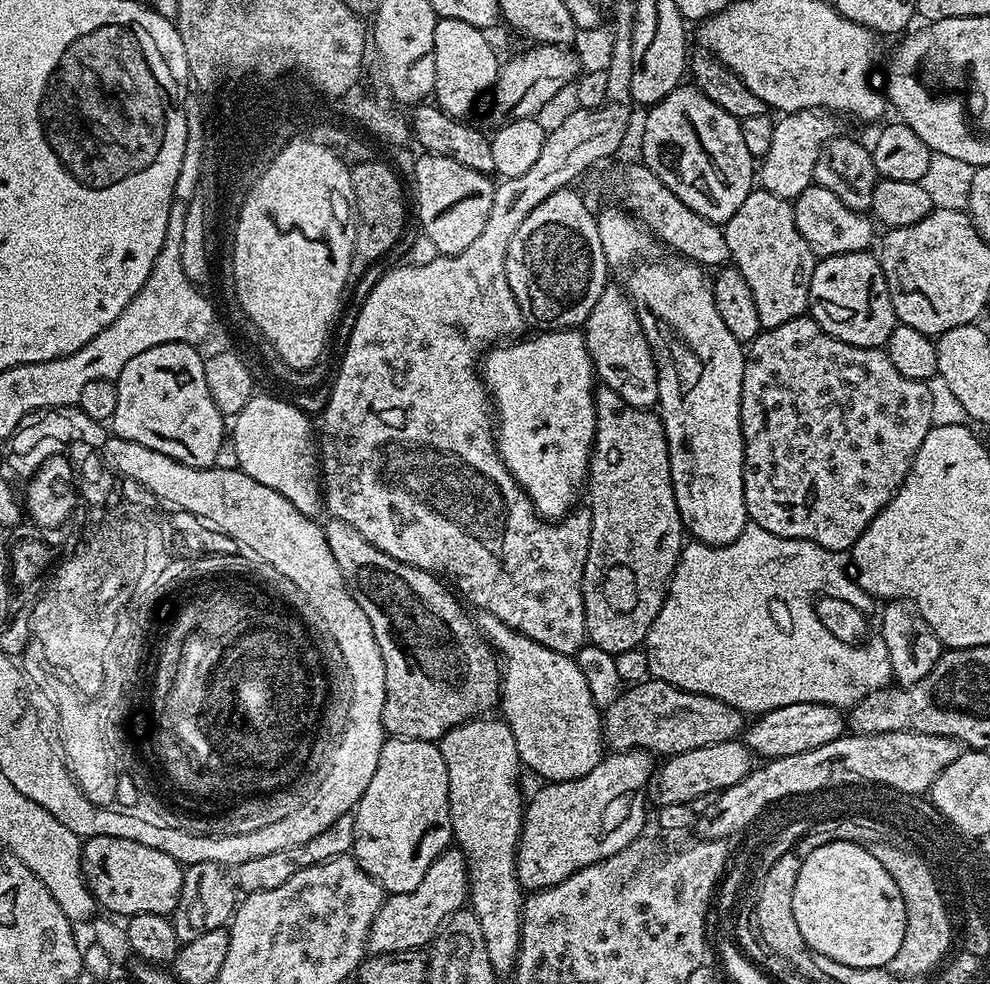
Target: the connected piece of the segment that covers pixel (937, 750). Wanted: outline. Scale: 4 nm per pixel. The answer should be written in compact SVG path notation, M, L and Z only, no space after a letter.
M911 731L907 733L906 740L908 744L902 749L893 744L895 737L890 734L870 734L862 736L859 734L845 734L836 740L836 752L840 752L840 768L848 768L850 774L859 774L872 776L877 785L884 785L885 788L893 792L901 793L905 796L920 796L927 793L932 787L934 778L954 762L962 751L960 741L955 740L952 736L931 736L921 732Z

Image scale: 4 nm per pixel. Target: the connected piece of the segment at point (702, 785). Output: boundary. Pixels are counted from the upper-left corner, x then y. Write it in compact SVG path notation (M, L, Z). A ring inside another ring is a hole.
M734 739L730 742L714 742L714 746L698 746L698 750L686 750L677 756L667 757L661 764L664 765L661 768L659 765L654 772L657 805L690 804L692 800L701 797L702 794L707 794L711 791L721 793L724 789L734 786L746 778L754 769L754 753L747 744L739 739Z

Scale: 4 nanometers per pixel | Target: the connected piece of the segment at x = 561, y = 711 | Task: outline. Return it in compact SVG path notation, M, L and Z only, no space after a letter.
M487 614L479 617L478 627L498 655L502 708L504 704L502 719L510 726L510 734L514 734L514 746L518 746L521 765L527 771L529 768L537 772L544 782L577 780L590 774L597 755L595 752L599 750L600 744L602 748L602 712L596 707L590 686L586 686L586 678L575 659L526 638L506 626L506 622Z

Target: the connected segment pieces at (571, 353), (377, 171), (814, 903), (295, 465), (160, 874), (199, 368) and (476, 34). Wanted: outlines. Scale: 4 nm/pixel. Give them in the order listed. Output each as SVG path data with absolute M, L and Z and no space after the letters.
M558 328L555 330L537 331L537 336L529 340L516 338L511 342L501 342L488 349L484 353L478 371L480 379L484 381L484 387L488 389L490 403L494 409L494 435L496 438L496 449L500 451L500 457L504 465L510 470L510 474L520 484L520 489L532 500L536 511L543 519L555 522L568 515L569 511L577 507L576 499L582 496L586 488L588 478L588 460L592 456L592 443L596 433L596 394L598 377L595 368L592 366L592 358L588 353L588 347L584 341L583 331L575 328Z
M378 160L351 167L354 215L356 217L354 251L348 271L348 287L355 287L366 270L399 240L406 222L404 192L393 170Z
M822 843L801 862L793 894L794 919L816 956L834 958L851 968L882 968L906 938L906 902L902 890L863 843Z
M253 395L252 401L234 418L230 441L238 452L240 471L250 474L254 482L278 490L302 514L316 518L325 511L322 491L318 444L314 439L314 424L304 417L300 408L279 400L276 396Z
M87 837L80 849L80 866L97 905L108 911L105 913L122 918L138 914L168 916L176 908L184 881L184 868L170 854L126 838Z
M181 342L150 346L150 350L134 354L134 358L122 366L120 375L115 379L118 407L110 421L111 431L130 442L150 446L150 450L158 450L158 454L166 454L166 458L174 458L174 462L195 468L213 467L218 450L226 441L226 418L218 406L214 406L214 398L210 398L210 389L206 386L205 357L200 356L200 350L199 347Z
M458 18L437 19L434 26L434 100L447 116L467 117L476 99L495 84L501 61L496 60L488 36L485 29L470 26L470 22L458 22Z

